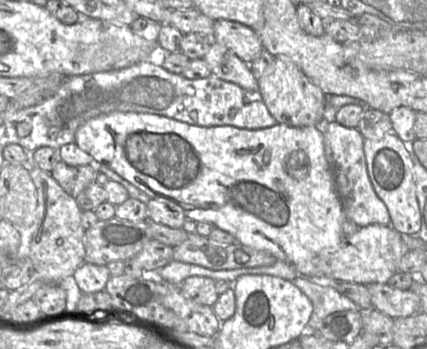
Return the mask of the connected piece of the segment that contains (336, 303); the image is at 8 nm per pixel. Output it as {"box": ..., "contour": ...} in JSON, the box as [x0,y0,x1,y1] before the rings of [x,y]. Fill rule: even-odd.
{"box":[292,275,359,333],"contour":[[[298,275],[292,281],[312,302],[313,311],[307,323],[307,331],[316,333],[323,320],[338,311],[359,310],[351,299],[328,285]]]}

